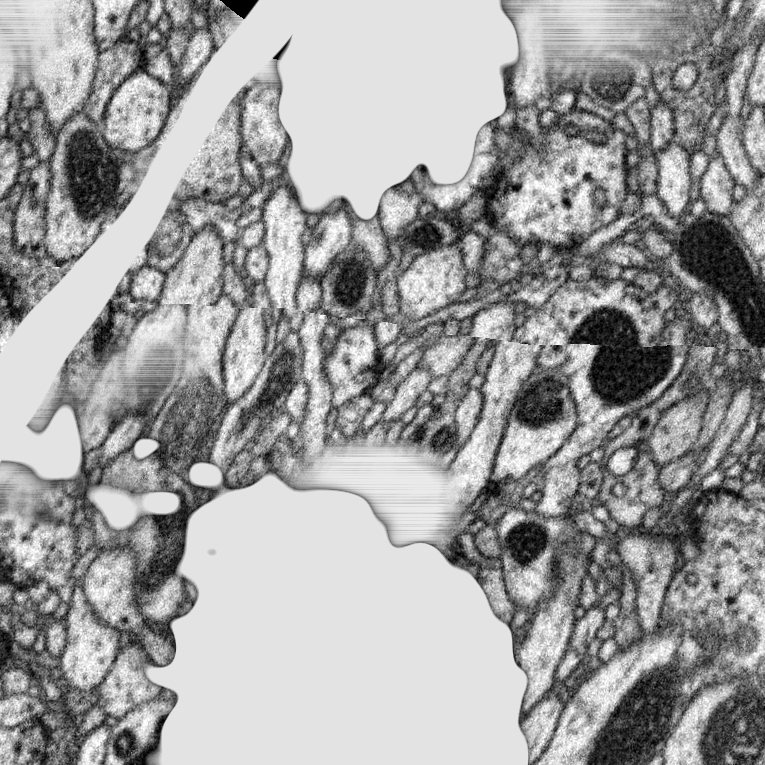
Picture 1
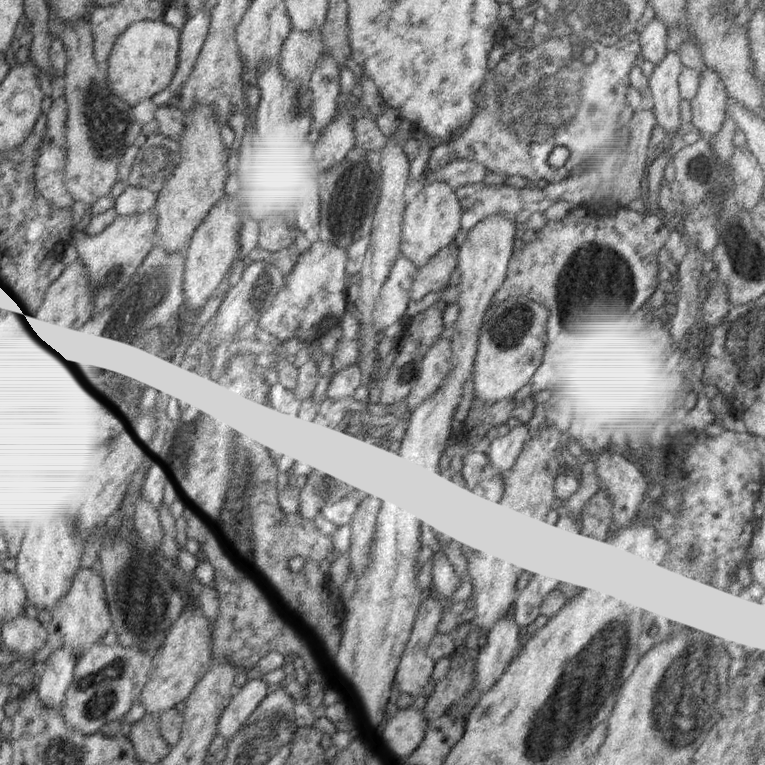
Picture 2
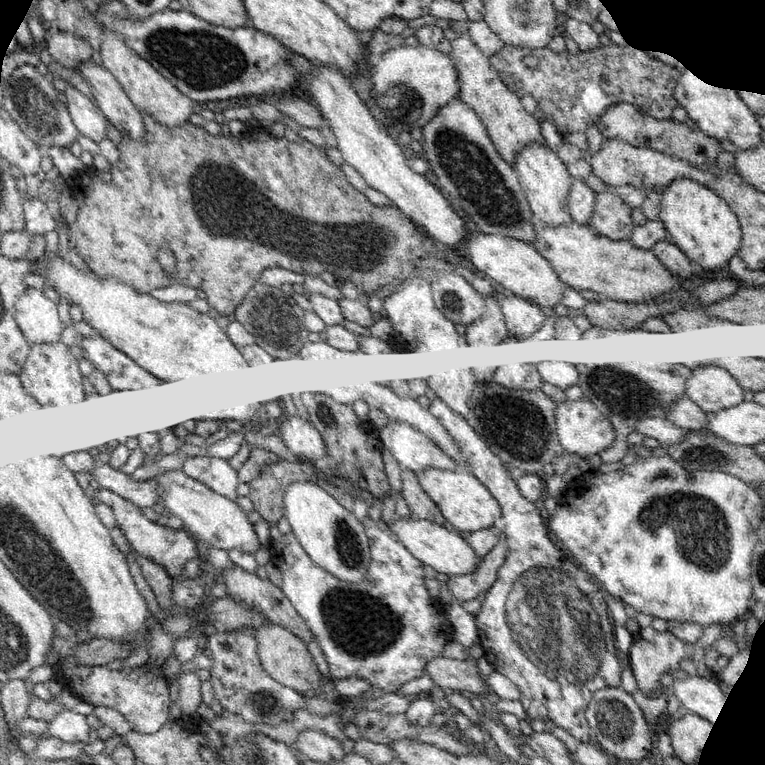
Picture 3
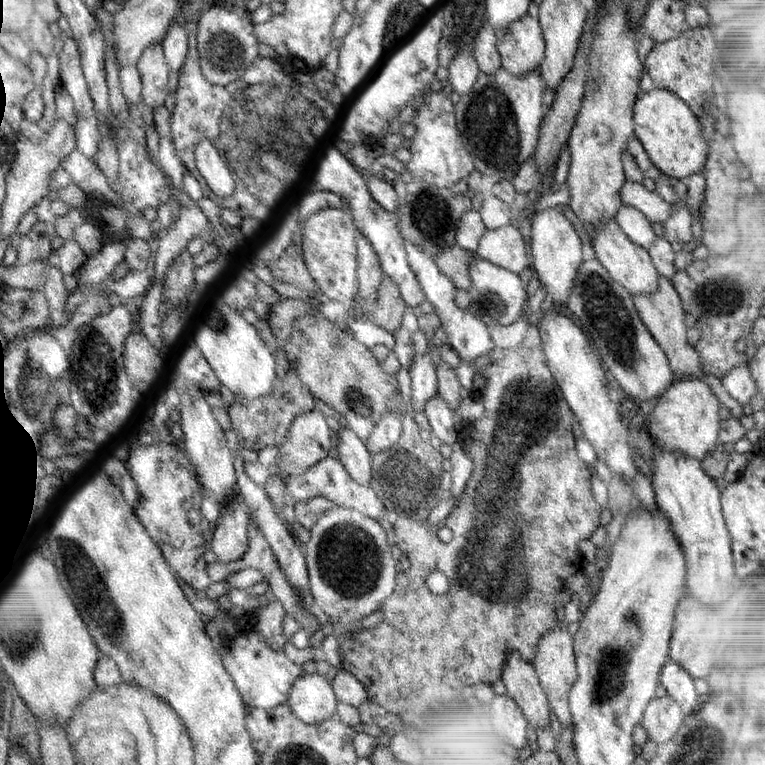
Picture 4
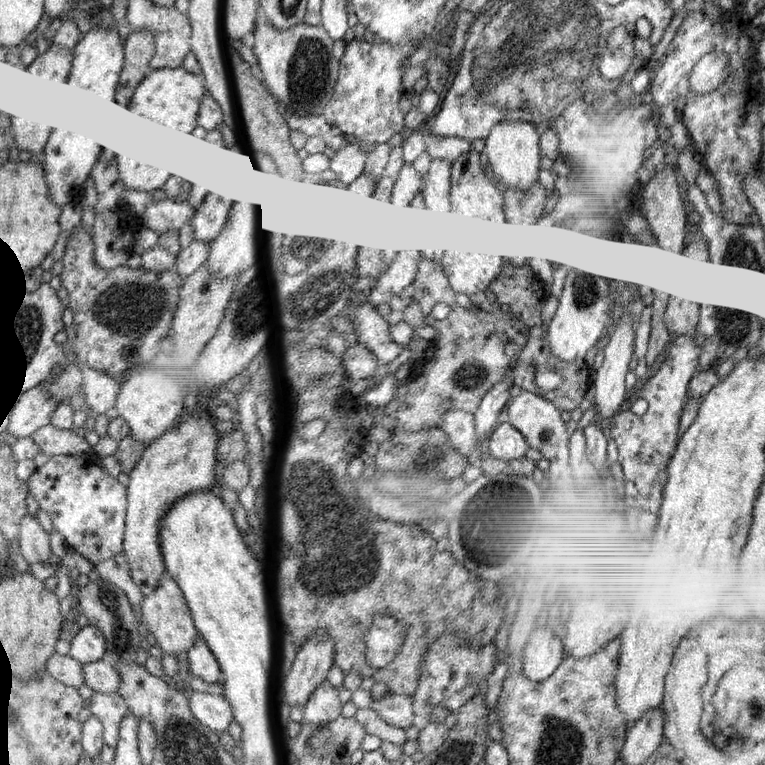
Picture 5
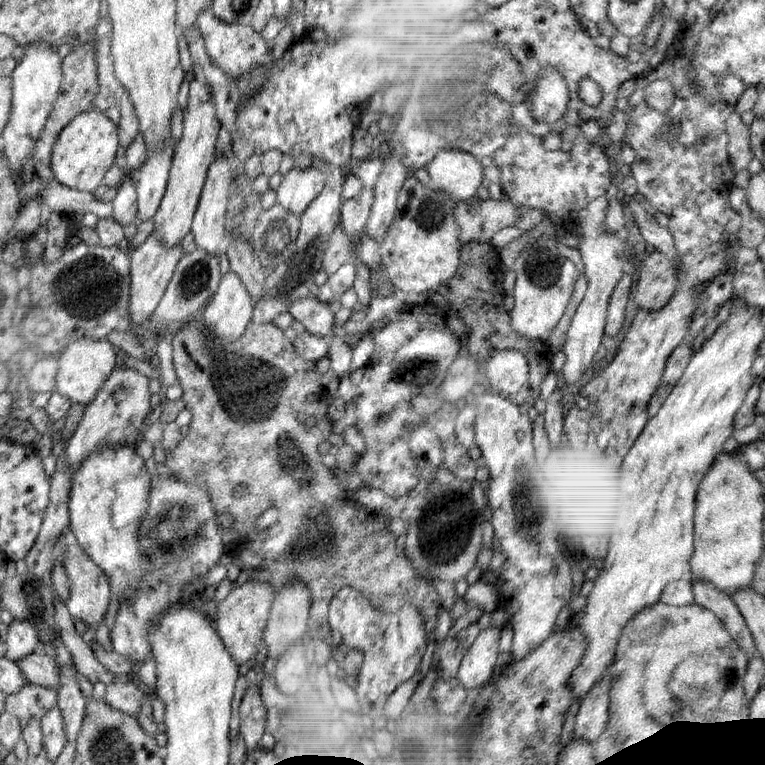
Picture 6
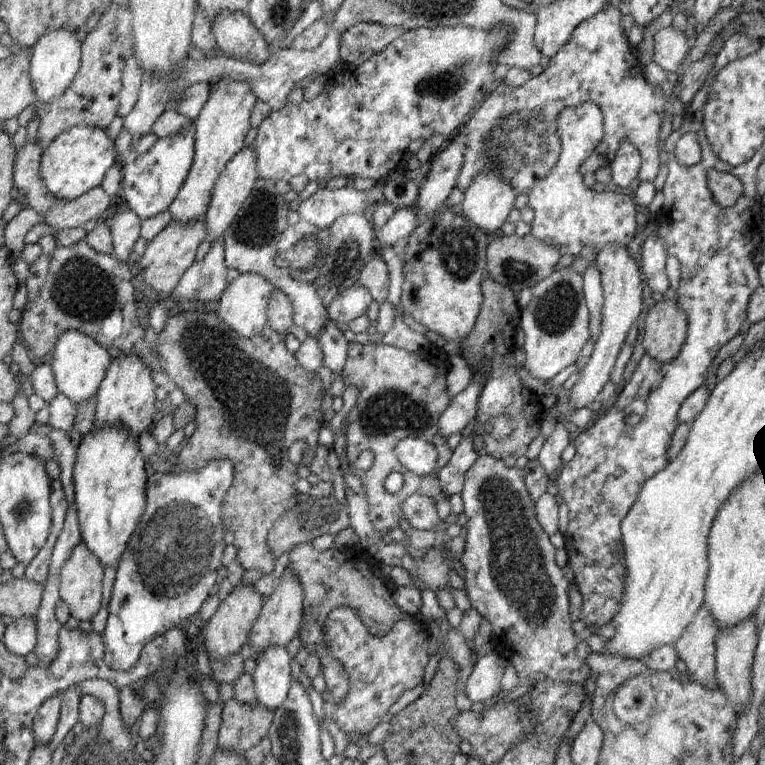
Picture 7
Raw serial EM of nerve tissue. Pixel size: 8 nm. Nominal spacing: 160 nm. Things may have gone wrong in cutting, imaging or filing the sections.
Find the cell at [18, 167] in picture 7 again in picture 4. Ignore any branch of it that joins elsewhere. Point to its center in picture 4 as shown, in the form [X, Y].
[655, 210]

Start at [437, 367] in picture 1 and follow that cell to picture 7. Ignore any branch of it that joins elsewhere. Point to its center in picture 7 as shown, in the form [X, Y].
[519, 263]

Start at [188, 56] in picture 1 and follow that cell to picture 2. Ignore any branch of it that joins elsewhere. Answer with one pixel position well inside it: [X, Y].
[192, 38]

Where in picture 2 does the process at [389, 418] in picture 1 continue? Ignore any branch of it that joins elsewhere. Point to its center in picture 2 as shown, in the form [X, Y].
[393, 301]

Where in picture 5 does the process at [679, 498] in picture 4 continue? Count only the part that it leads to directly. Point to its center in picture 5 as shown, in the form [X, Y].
[180, 462]

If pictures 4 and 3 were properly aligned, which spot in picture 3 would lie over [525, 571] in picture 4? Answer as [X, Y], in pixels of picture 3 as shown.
[233, 179]

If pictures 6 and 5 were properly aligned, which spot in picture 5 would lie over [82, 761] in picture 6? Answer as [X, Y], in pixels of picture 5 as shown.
[161, 761]

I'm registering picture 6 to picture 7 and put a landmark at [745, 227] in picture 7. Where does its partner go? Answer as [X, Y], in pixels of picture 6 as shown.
[730, 170]

